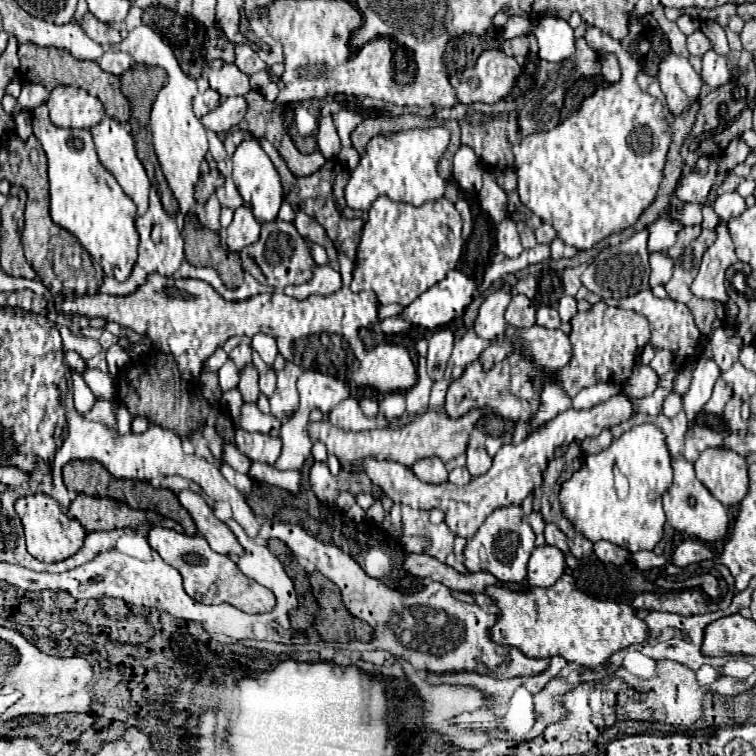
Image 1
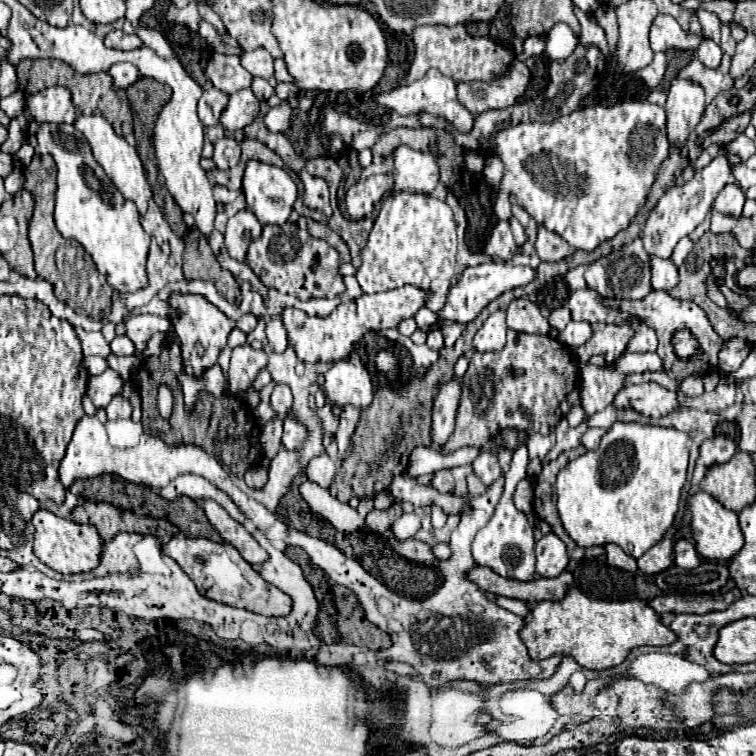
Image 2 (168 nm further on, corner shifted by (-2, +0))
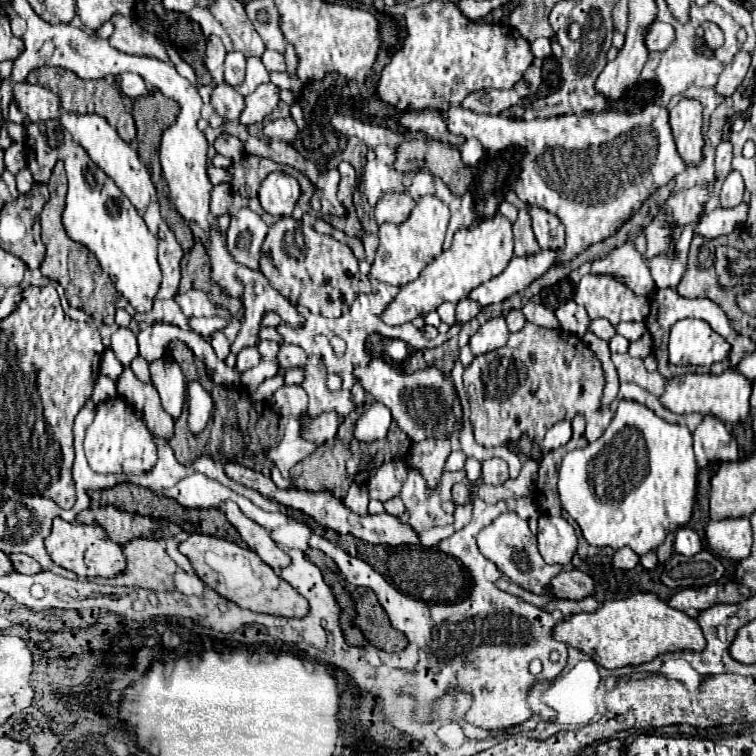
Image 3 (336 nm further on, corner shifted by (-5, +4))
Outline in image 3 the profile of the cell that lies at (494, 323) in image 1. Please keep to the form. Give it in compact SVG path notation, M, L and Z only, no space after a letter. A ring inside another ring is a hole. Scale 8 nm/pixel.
M502 316L490 318L470 338L470 348L472 348L474 356L486 354L486 352L492 352L492 350L498 350L498 348L502 348L508 342L508 334L510 334L510 330L508 330L506 320Z

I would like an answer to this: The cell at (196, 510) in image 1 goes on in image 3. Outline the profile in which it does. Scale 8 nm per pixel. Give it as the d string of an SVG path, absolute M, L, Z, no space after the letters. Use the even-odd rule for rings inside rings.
M230 500L224 502L224 514L226 514L228 522L238 530L242 540L248 544L248 548L254 550L274 572L280 572L280 568L288 566L288 554L284 554L274 544L274 540L270 538L266 528L258 526L254 520L244 516L240 512L240 508Z

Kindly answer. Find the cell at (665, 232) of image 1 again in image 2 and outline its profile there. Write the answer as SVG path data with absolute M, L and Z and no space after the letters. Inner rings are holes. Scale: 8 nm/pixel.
M725 148L719 150L719 154L711 160L709 166L705 166L703 170L697 170L693 180L685 182L683 186L673 186L669 188L661 200L657 202L657 206L651 210L645 228L641 232L641 240L645 244L647 254L653 256L671 256L673 248L677 246L677 242L683 236L689 236L703 220L705 216L711 212L713 200L717 198L717 194L723 190L725 184L735 182L735 176L731 174L729 162L725 160Z

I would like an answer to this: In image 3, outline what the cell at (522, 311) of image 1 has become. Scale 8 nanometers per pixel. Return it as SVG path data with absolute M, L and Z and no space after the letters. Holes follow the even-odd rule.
M510 310L510 314L506 316L506 322L508 322L508 328L510 328L510 332L520 332L522 328L524 328L524 324L526 324L526 318L524 318L524 314L522 314L522 310Z

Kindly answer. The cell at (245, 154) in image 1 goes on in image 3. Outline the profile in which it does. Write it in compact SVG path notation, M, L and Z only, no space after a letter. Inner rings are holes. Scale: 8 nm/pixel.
M272 172L262 180L258 198L264 212L272 216L292 216L292 210L300 198L300 184L286 172Z

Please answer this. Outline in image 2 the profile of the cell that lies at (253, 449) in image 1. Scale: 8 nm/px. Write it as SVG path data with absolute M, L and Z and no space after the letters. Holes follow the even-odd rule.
M289 414L285 418L285 430L283 430L283 446L287 450L297 450L303 446L303 442L307 440L307 428L303 422L299 422L293 414Z

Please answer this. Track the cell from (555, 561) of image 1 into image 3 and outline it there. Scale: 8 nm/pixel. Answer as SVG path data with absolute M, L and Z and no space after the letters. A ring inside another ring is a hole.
M540 516L538 520L538 548L546 564L568 566L578 540L572 524L562 516Z

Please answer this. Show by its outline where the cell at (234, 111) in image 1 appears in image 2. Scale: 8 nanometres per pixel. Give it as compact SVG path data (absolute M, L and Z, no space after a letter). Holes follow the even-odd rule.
M251 88L239 90L229 96L229 104L221 116L221 124L225 130L235 132L249 126L259 114L259 100L251 92Z

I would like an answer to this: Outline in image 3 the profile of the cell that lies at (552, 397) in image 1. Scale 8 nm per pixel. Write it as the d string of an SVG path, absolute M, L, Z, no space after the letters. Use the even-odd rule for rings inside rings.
M504 512L500 514L492 524L488 524L486 528L480 530L480 534L476 536L478 540L478 548L480 552L492 560L512 582L516 582L518 586L522 586L524 590L530 590L534 594L544 594L548 588L548 582L562 570L558 564L548 566L540 552L538 552L538 544L536 544L536 536L532 536L528 522L520 520L520 516L516 512Z

